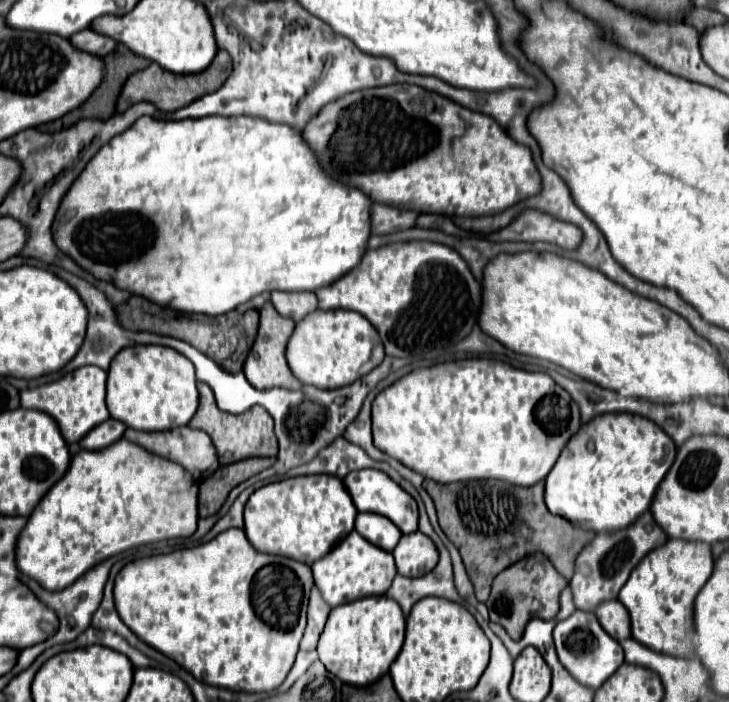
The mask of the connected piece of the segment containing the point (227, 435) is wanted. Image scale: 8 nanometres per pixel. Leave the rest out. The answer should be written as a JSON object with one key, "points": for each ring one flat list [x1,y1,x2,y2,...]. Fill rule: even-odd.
{"points":[[198,382,198,392,200,392,200,406,198,406,196,414,192,416,192,420,188,422,188,426,208,432,208,436,212,438,212,442,218,450,220,464,232,464,236,460,244,460,244,458,252,458,252,456,276,456,278,454,278,442,274,436,274,420,262,406,252,406,244,414,234,416,234,414,222,412,216,406,216,400,214,400,208,384]]}

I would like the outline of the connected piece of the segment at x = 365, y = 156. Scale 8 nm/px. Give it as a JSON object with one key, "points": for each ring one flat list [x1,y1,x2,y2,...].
{"points":[[390,84,350,92,322,106,302,130,322,170,336,182,362,190,372,202,416,210,420,214,446,216,486,216,540,190,540,174,526,146,516,144,486,114,472,112,460,104,412,84]]}

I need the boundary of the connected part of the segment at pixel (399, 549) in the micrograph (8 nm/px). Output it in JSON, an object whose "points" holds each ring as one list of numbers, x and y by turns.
{"points":[[422,532,402,536,392,554,396,560,398,574,412,578,428,574,438,560,438,550,434,542]]}

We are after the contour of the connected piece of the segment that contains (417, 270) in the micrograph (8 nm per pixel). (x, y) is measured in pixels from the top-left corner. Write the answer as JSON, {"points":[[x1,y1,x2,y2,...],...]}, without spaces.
{"points":[[424,240,392,242,374,250,368,248,360,264,352,268,352,272,344,274,330,286,320,288,316,296,320,310,344,308,366,316,378,330,386,354,396,358,420,356,432,348,446,348,458,344,470,334,480,312,480,284,474,280,472,272,468,270,460,254,444,244]]}

